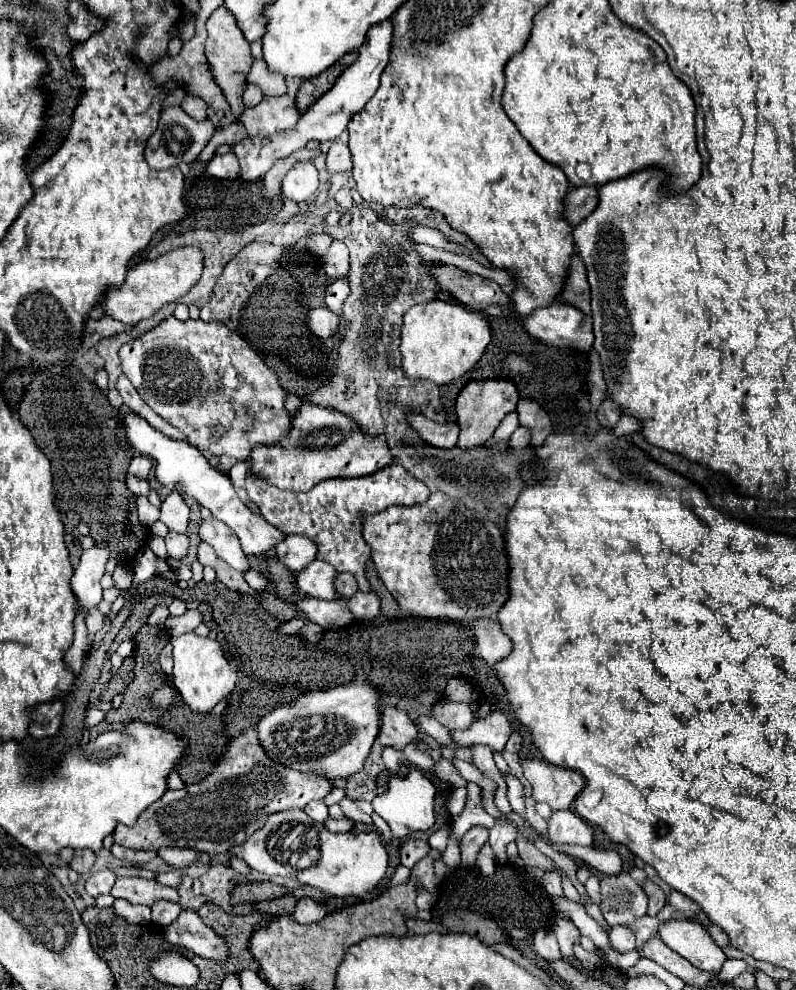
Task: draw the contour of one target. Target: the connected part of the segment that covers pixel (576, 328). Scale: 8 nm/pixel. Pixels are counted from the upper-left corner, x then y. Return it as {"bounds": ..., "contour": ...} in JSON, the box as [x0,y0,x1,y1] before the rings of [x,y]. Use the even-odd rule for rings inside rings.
{"bounds":[521,301,593,353],"contour":[[[559,301],[521,317],[521,325],[529,335],[547,345],[569,347],[583,353],[587,353],[593,345],[591,317]]]}

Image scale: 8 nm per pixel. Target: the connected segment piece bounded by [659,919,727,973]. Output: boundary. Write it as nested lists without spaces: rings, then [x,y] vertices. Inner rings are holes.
[[[671,919],[659,925],[659,937],[667,943],[675,953],[683,955],[695,967],[719,973],[725,963],[723,949],[711,939],[709,931],[687,919]]]

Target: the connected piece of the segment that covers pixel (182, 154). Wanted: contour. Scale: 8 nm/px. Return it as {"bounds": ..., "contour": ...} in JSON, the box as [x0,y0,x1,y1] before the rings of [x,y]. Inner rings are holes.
{"bounds":[145,105,215,169],"contour":[[[179,105],[173,107],[165,107],[161,117],[159,117],[159,127],[157,131],[147,139],[147,147],[145,147],[145,159],[149,163],[149,167],[153,169],[169,169],[179,165],[181,161],[185,163],[195,163],[195,159],[199,157],[199,153],[205,149],[205,145],[209,143],[209,139],[213,137],[215,127],[211,123],[211,119],[193,119],[191,115],[187,115]]]}

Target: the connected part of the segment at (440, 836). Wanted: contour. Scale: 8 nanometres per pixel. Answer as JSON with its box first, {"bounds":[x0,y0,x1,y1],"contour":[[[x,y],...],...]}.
{"bounds":[429,827,449,851],"contour":[[[443,827],[443,829],[435,831],[435,833],[429,837],[429,845],[431,845],[433,849],[445,851],[445,847],[447,847],[447,837],[449,837],[449,831],[447,831],[447,827]]]}

